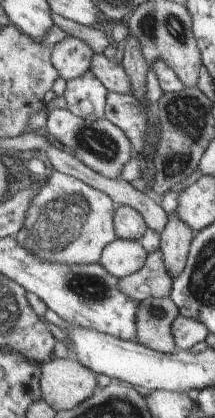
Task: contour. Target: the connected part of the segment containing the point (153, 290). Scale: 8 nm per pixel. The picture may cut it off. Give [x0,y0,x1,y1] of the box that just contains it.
[120,248,174,302]

